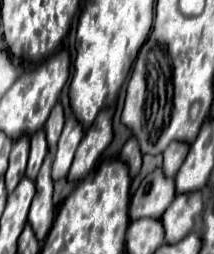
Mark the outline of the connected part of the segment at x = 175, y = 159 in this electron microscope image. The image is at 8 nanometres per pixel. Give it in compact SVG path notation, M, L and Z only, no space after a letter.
M172 142L166 150L164 150L164 166L162 166L162 172L164 176L170 176L174 178L178 168L182 166L182 160L186 158L186 152L188 152L188 144L184 142Z

